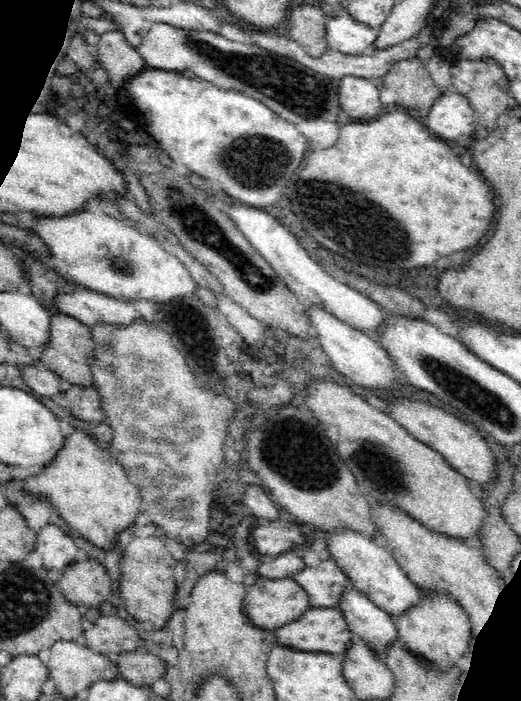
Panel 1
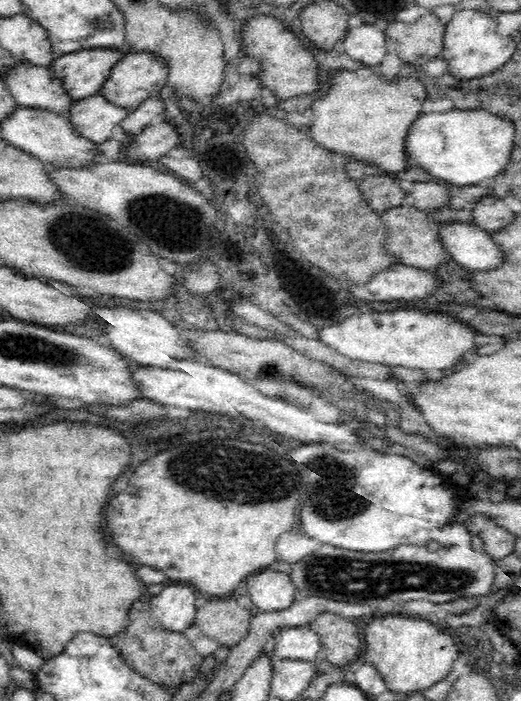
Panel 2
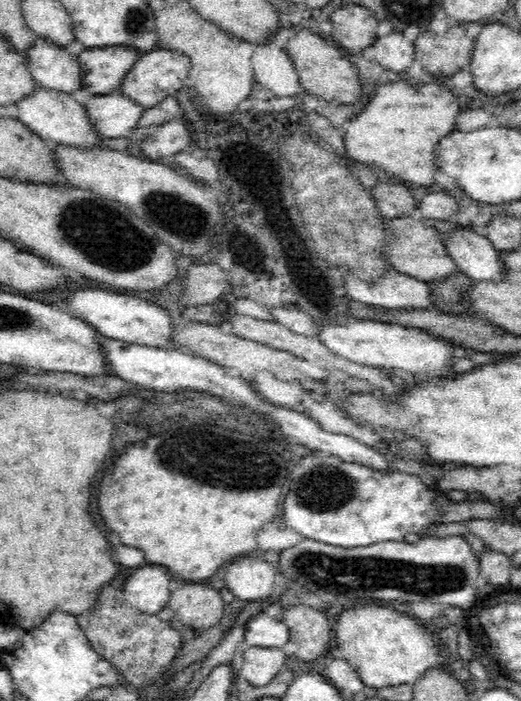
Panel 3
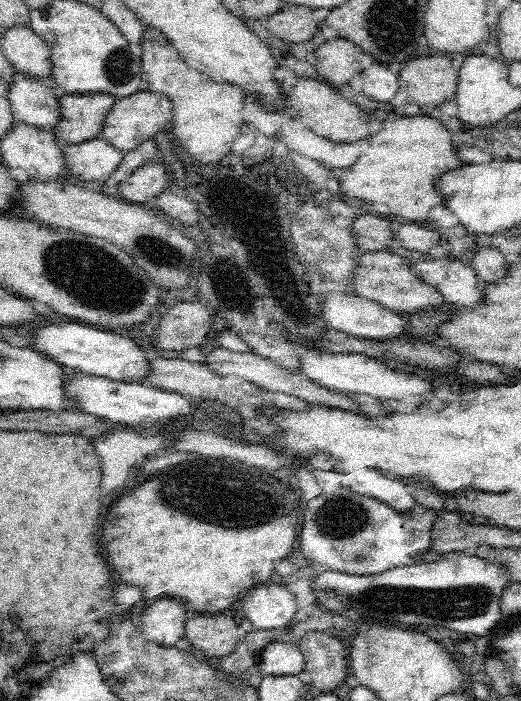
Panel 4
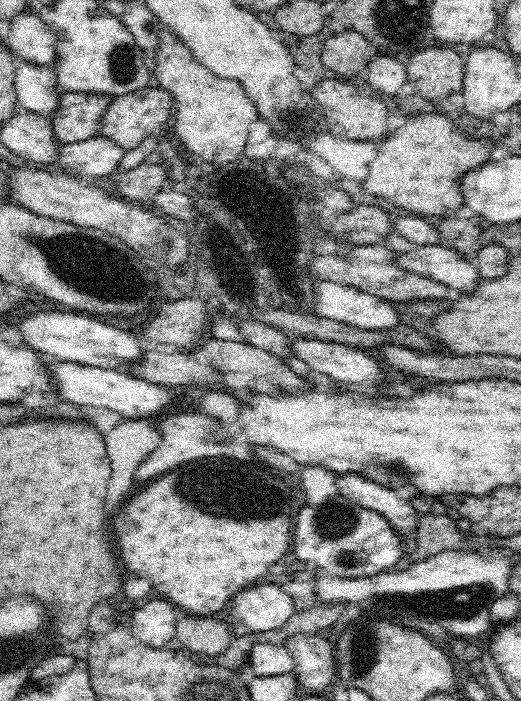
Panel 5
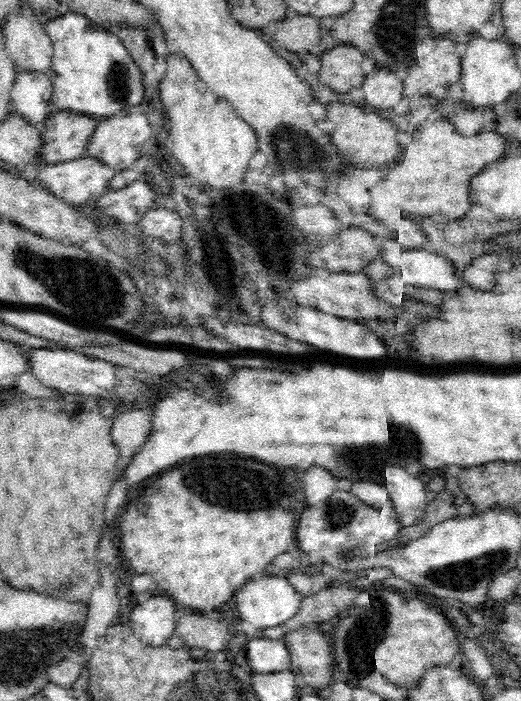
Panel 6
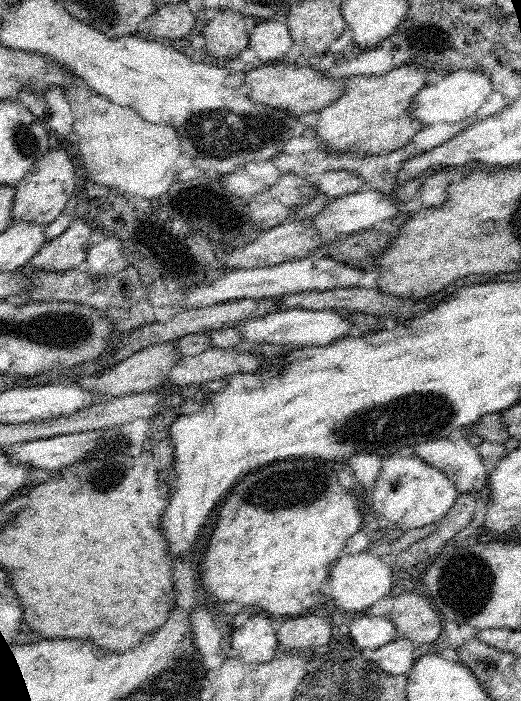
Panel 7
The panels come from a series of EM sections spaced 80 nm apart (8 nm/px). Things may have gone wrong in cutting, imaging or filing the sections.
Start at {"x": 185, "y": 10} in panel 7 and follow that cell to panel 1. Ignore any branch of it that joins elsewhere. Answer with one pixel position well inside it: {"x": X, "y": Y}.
{"x": 110, "y": 634}

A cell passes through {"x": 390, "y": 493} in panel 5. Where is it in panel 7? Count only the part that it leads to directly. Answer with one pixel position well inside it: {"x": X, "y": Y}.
{"x": 464, "y": 463}

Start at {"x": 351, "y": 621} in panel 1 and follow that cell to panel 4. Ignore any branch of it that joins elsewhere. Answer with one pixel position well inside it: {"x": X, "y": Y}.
{"x": 32, "y": 102}

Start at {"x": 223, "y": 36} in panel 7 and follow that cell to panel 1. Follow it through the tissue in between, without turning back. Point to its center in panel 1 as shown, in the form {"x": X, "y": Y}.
{"x": 86, "y": 583}

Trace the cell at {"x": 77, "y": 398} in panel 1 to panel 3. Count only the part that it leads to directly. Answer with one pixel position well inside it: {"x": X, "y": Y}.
{"x": 393, "y": 201}

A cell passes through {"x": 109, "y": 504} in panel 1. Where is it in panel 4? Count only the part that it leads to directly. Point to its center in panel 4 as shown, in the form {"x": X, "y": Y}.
{"x": 398, "y": 172}

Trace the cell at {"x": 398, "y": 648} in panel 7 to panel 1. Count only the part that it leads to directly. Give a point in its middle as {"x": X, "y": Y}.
{"x": 371, "y": 6}

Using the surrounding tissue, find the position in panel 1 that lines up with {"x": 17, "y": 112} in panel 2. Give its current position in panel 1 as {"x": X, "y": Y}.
{"x": 403, "y": 619}

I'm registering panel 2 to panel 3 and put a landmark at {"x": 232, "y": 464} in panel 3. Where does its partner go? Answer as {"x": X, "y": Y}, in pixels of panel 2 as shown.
{"x": 248, "y": 475}

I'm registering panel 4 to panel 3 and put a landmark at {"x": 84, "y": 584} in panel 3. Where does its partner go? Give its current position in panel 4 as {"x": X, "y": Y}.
{"x": 101, "y": 620}

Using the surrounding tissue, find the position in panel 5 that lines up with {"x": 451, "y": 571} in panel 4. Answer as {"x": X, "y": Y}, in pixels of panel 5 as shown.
{"x": 442, "y": 575}

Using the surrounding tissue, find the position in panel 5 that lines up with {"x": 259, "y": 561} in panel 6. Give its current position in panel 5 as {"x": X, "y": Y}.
{"x": 258, "y": 564}

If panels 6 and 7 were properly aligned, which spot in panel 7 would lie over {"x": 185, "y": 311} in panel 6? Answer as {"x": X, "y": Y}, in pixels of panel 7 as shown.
{"x": 169, "y": 318}

